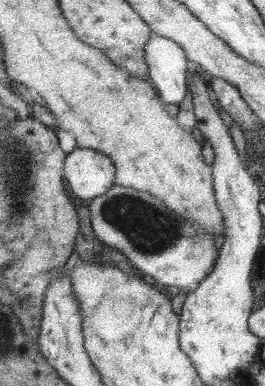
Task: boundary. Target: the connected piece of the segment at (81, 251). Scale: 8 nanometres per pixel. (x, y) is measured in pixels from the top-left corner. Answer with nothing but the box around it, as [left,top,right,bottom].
[73,201,155,283]

